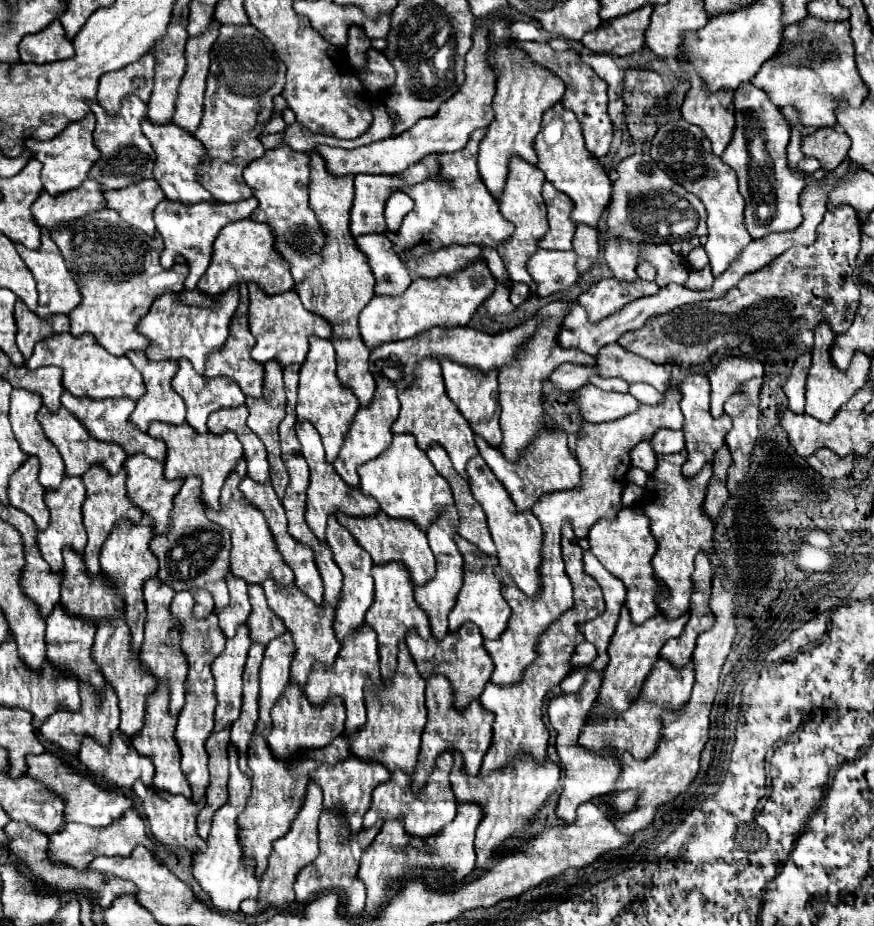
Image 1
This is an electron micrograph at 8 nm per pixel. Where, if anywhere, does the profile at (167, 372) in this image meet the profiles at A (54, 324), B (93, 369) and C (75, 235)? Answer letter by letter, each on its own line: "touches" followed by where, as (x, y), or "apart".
A: apart
B: touches (141, 376)
C: touches (134, 350)

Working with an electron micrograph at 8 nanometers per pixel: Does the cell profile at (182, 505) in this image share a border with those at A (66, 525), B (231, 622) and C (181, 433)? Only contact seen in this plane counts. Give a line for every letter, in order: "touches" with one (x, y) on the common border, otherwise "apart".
A: apart
B: touches (228, 593)
C: touches (199, 490)

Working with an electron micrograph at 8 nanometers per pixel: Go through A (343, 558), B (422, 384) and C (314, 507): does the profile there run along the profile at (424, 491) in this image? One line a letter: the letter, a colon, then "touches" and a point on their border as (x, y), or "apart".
A: apart
B: touches (413, 438)
C: touches (370, 497)

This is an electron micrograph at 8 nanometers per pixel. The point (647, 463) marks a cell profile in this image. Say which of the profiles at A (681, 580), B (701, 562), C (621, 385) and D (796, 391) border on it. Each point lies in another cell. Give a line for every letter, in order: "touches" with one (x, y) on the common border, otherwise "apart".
A: touches (655, 464)
B: apart
C: apart
D: apart

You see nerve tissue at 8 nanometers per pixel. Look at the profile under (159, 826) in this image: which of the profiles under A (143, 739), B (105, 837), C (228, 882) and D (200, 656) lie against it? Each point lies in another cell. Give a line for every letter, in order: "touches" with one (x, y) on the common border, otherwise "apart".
A: touches (170, 793)
B: touches (146, 823)
C: touches (201, 850)
D: touches (194, 802)

